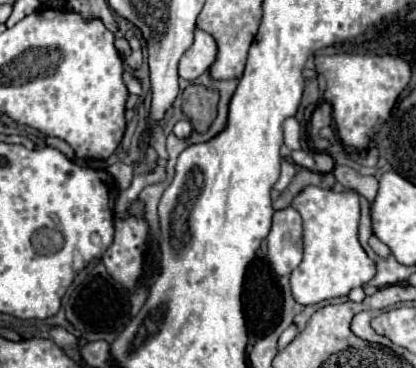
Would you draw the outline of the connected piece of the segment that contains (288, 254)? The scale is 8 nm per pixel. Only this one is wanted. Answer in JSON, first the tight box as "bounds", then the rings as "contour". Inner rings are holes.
{"bounds":[266,207,302,277],"contour":[[[292,207],[278,209],[272,219],[272,229],[266,237],[268,259],[278,277],[290,275],[302,261],[302,217]]]}

